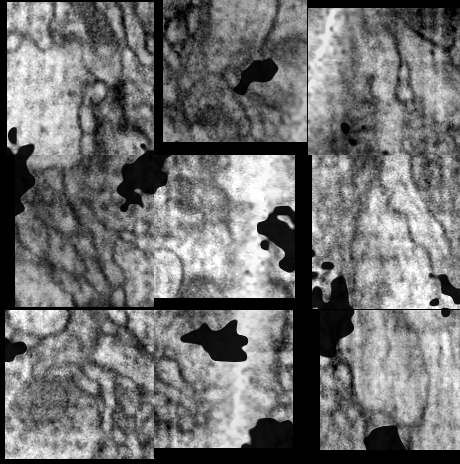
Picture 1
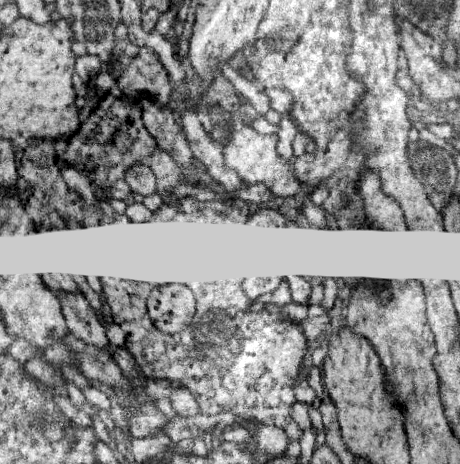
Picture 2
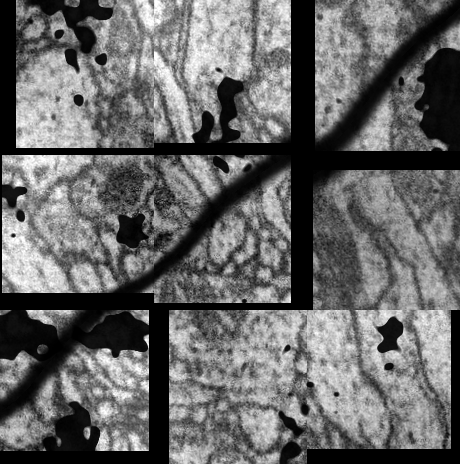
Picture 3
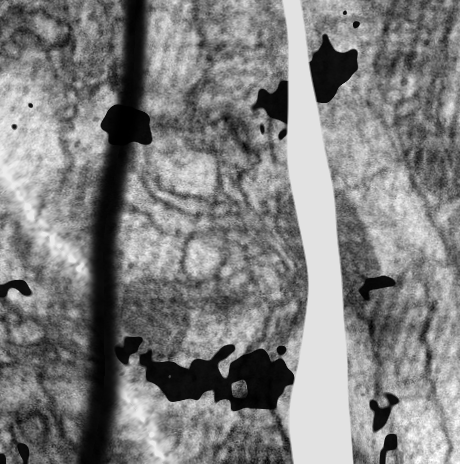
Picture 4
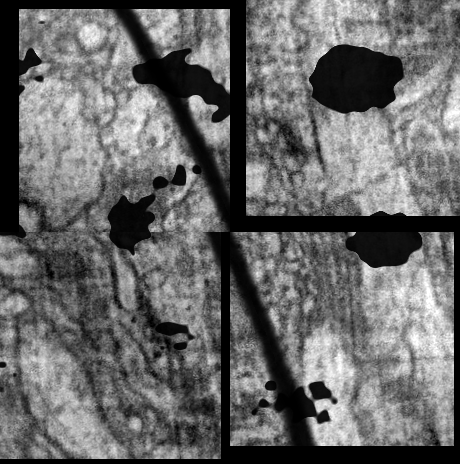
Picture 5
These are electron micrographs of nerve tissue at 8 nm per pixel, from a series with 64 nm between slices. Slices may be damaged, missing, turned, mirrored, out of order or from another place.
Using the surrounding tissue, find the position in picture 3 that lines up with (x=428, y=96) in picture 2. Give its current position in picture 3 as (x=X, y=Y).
(x=415, y=87)

